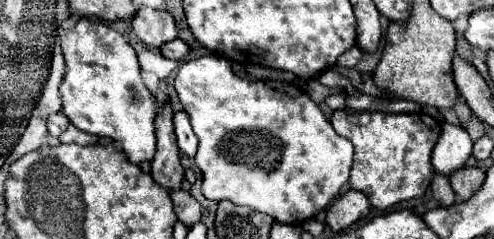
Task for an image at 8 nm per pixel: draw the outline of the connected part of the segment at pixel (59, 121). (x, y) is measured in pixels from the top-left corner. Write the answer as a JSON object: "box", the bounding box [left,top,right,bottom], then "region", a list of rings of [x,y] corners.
{"box":[47,112,69,136],"region":[[[63,112],[51,114],[51,116],[47,118],[47,130],[49,130],[53,136],[59,136],[67,126],[69,126],[69,120],[67,120],[67,116],[65,116]]]}

